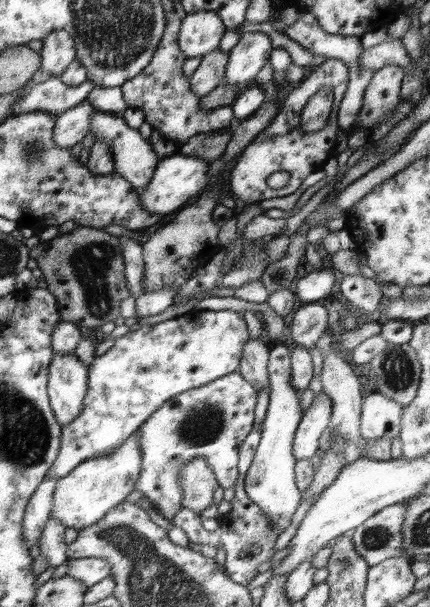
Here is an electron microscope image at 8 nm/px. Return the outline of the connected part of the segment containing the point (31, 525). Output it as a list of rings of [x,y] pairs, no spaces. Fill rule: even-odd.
[[[45,477],[27,503],[22,519],[22,535],[29,549],[39,542],[44,527],[50,519],[56,484],[56,479]]]

